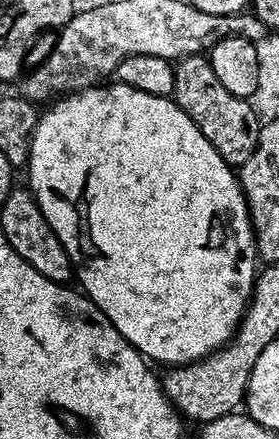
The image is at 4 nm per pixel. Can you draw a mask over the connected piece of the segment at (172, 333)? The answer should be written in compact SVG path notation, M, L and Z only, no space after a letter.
M111 81L106 85L87 87L84 91L56 98L47 109L47 112L44 110L40 114L39 124L35 126L25 168L28 179L26 182L45 221L49 221L52 233L61 241L65 253L77 268L77 283L78 279L80 283L78 286L97 305L97 309L105 313L117 333L121 333L125 341L129 341L144 357L156 364L196 363L219 350L235 334L243 312L247 310L247 302L254 292L257 274L255 234L251 228L247 197L231 164L225 162L221 153L217 153L217 149L209 145L209 141L205 141L201 129L193 125L191 118L176 105L174 98L165 95L141 93L141 89Z

